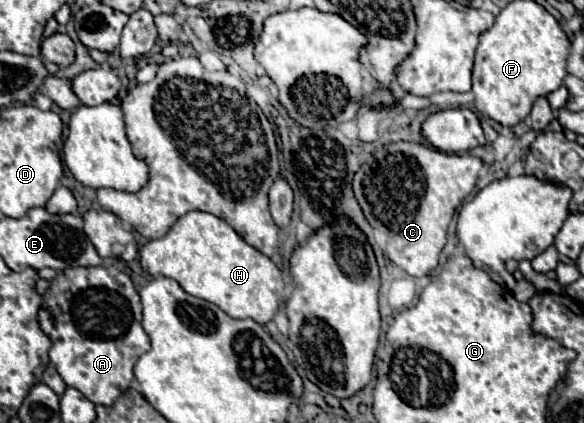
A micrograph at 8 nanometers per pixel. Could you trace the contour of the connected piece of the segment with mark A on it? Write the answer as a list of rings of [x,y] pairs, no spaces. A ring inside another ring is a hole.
[[[99,265],[99,267],[69,267],[67,271],[57,273],[57,277],[51,279],[51,285],[49,285],[49,289],[47,289],[45,295],[43,295],[43,307],[39,309],[37,319],[39,319],[41,331],[43,331],[43,333],[51,339],[51,343],[53,343],[53,347],[49,349],[49,359],[51,359],[51,363],[55,365],[57,373],[63,377],[63,381],[65,381],[69,387],[75,387],[77,391],[81,391],[81,393],[83,393],[91,403],[95,403],[95,405],[113,405],[115,399],[117,399],[123,391],[127,391],[127,389],[131,387],[131,381],[133,381],[133,365],[135,365],[135,361],[139,359],[139,355],[145,353],[145,351],[151,347],[151,345],[149,345],[149,337],[147,337],[147,333],[145,333],[143,327],[141,327],[141,303],[139,303],[139,293],[137,293],[131,277],[129,277],[127,273],[111,275],[105,265]]]

